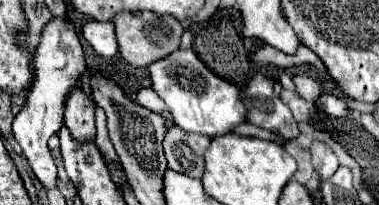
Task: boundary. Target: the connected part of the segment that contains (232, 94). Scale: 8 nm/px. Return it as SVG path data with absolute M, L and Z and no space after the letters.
M174 51L168 59L152 63L148 67L152 89L164 99L174 123L190 133L202 133L210 139L234 133L234 129L246 123L246 105L240 97L240 87L214 75L194 51Z

